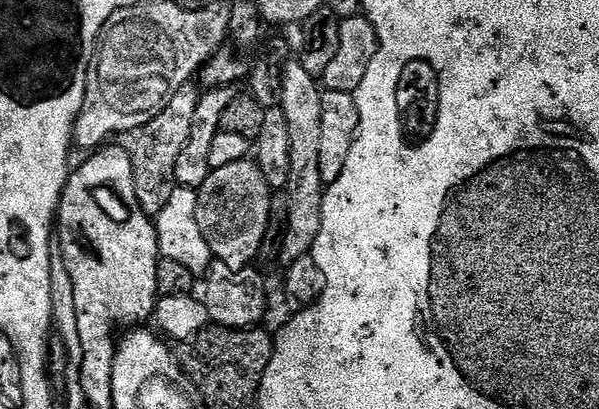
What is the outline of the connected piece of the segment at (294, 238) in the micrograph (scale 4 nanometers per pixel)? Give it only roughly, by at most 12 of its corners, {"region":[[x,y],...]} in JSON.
{"region":[[305,65],[282,68],[289,125],[284,260],[321,229],[323,91]]}

